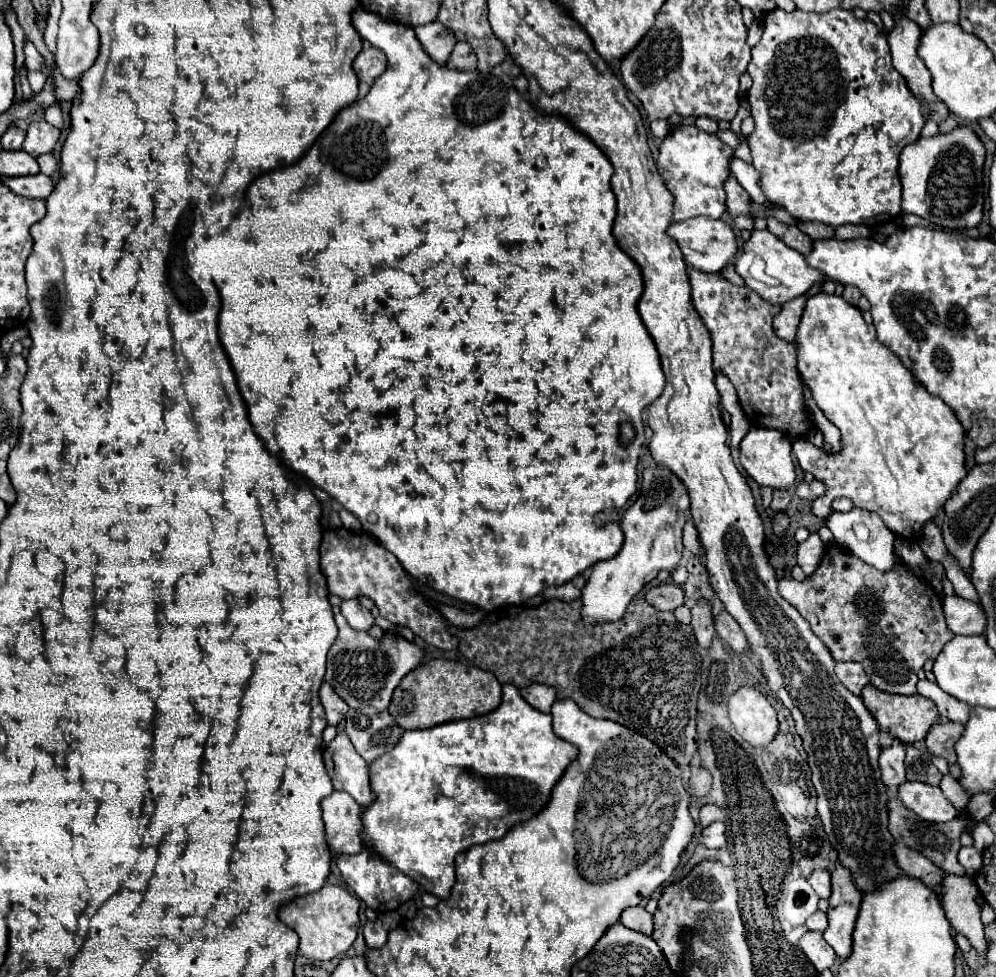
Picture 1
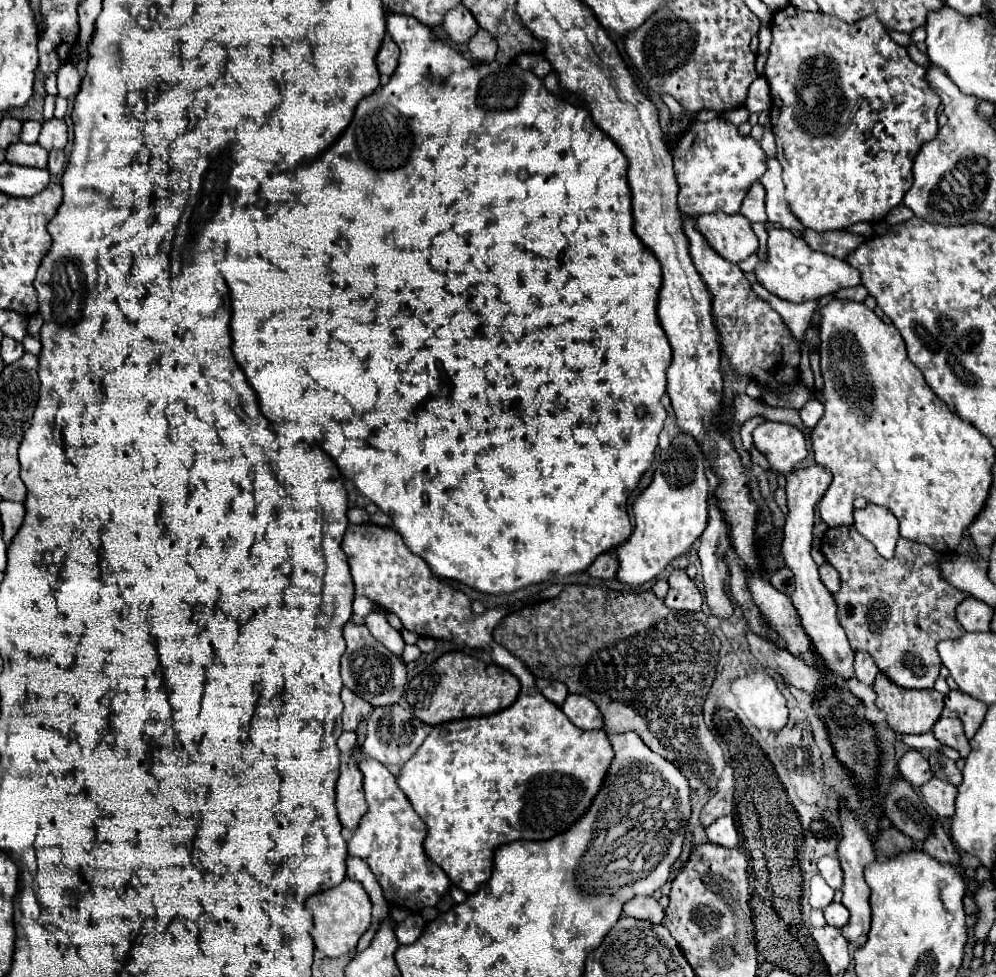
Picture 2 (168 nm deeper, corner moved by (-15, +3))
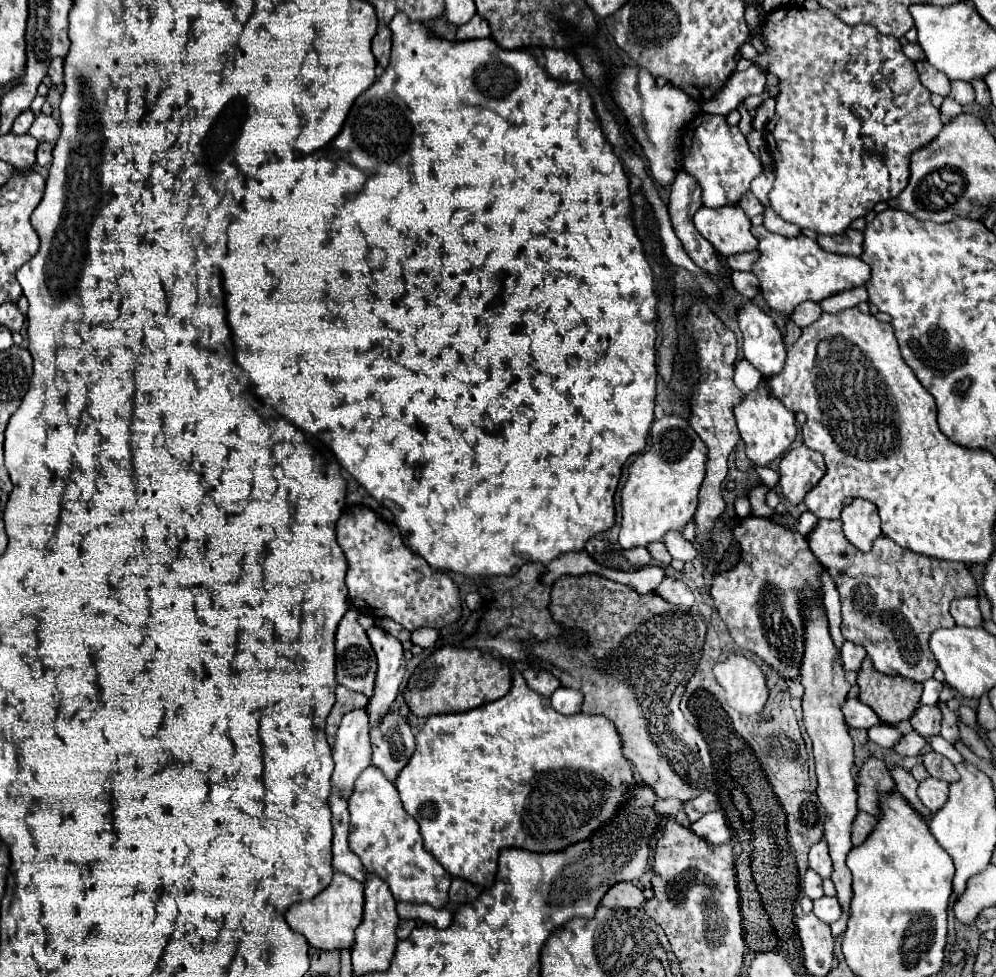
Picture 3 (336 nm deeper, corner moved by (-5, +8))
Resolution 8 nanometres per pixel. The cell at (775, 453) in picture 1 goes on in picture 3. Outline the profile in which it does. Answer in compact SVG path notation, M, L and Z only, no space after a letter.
M764 380L758 384L758 388L754 392L746 394L742 398L742 402L734 408L734 418L738 424L740 436L746 444L746 456L758 466L766 466L774 458L782 456L796 438L796 416L794 416L794 412L790 412L780 400L776 400L772 396L770 386Z

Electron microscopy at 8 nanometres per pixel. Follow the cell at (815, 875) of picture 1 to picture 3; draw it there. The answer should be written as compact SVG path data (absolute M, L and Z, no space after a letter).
M824 838L810 848L808 860L810 860L810 868L812 870L816 870L822 878L830 878L832 862L830 862L830 854L828 854L828 846L826 846Z

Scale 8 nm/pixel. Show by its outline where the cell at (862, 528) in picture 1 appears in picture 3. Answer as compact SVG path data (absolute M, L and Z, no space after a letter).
M856 498L842 510L844 536L862 552L872 548L872 542L882 534L878 510L870 500Z

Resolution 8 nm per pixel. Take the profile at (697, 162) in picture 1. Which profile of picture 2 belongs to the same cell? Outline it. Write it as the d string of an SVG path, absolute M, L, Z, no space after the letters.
M724 119L692 123L672 147L676 179L680 185L678 207L686 217L702 213L738 213L748 187L766 171L766 155L752 137L740 137L738 129Z

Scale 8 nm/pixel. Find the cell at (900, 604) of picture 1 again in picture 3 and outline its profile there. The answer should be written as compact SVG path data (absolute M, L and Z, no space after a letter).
M820 520L816 528L808 534L808 544L820 564L828 570L828 574L836 582L836 590L840 592L842 602L842 634L846 640L862 644L868 656L874 662L874 668L888 676L904 676L916 682L926 682L934 676L938 668L936 658L928 646L928 638L938 628L952 628L954 618L950 616L948 608L954 598L960 596L978 596L978 584L970 570L964 564L956 562L942 562L926 556L918 556L906 548L900 548L886 536L878 536L874 540L872 552L860 552L852 546L844 532L840 520Z

